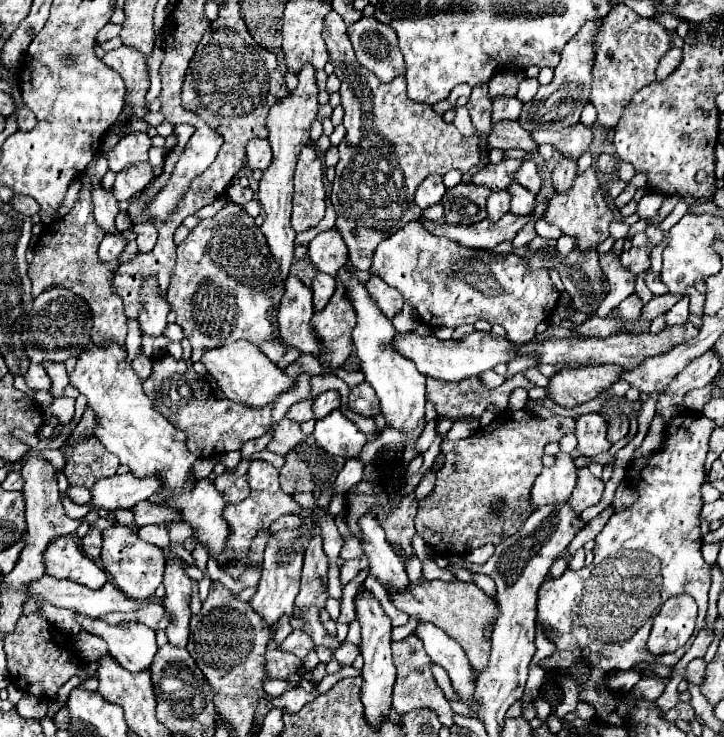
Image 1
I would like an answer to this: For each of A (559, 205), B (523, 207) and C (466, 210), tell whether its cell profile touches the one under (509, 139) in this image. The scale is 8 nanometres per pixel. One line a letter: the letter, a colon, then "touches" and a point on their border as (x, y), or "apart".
A: apart
B: apart
C: apart

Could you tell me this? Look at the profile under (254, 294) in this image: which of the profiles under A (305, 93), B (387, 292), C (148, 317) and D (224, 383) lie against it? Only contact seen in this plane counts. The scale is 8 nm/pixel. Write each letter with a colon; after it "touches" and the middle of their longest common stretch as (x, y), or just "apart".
A: touches (271, 253)
B: apart
C: touches (167, 302)
D: touches (229, 345)

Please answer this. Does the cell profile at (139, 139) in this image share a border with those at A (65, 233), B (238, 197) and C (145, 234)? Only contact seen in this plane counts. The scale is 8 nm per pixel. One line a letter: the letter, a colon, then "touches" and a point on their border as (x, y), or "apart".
A: touches (107, 160)
B: apart
C: apart

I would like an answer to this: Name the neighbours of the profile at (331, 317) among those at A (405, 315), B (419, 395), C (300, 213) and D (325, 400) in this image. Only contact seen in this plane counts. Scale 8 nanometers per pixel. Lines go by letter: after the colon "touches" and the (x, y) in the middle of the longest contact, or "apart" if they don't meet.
A: apart
B: touches (353, 308)
C: apart
D: apart

